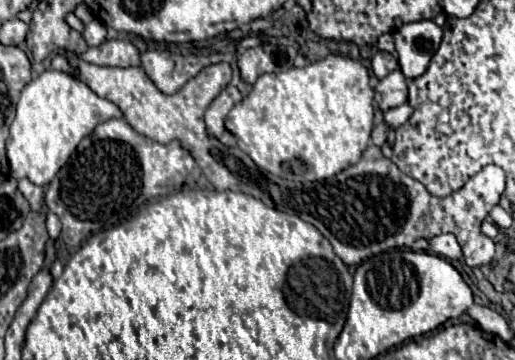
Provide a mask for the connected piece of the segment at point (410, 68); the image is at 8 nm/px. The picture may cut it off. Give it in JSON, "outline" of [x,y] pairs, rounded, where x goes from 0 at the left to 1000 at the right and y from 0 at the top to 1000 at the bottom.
{"outline":[[[812,56],[781,67],[765,89],[777,194],[788,217],[812,217],[827,200],[839,150],[858,111],[858,78],[843,56]]]}

